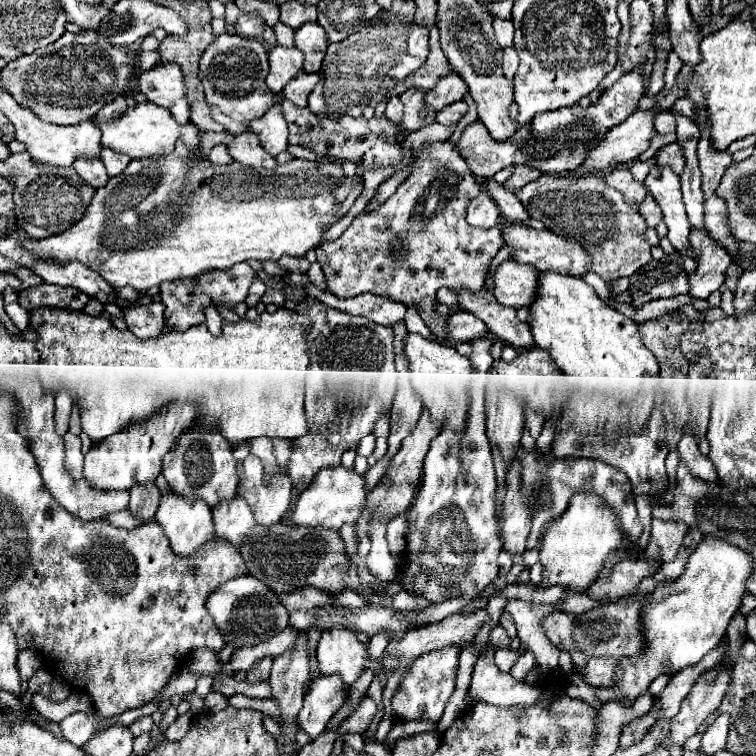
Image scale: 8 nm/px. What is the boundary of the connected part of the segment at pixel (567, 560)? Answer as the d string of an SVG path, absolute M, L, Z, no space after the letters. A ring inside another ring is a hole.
M596 494L572 496L566 512L554 518L548 530L540 536L540 544L540 564L544 568L542 586L562 584L576 588L590 586L602 570L604 560L610 558L616 550L624 548L624 544L628 548L634 546L624 538L624 532L618 528L616 516L608 504L604 504L604 500L600 500Z

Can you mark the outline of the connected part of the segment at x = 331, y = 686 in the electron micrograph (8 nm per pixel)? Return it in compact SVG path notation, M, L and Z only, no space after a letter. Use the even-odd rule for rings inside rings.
M320 676L310 684L310 690L304 694L304 706L298 712L298 726L304 730L310 738L320 736L326 730L328 720L334 716L334 712L340 708L344 700L344 684L338 676Z

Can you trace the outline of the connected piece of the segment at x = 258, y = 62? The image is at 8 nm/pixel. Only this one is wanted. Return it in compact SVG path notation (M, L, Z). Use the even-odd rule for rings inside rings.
M220 34L200 58L200 80L204 86L206 100L212 108L214 118L224 126L226 132L238 136L248 130L254 118L264 116L274 104L276 94L266 86L268 76L268 50L254 38L238 34Z

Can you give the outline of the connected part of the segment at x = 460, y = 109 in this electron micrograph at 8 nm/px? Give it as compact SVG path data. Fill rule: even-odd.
M460 100L460 102L454 102L454 104L450 104L448 108L444 108L444 110L440 110L438 114L436 114L436 122L440 122L440 124L444 124L444 126L454 126L464 114L466 114L466 102L464 100Z

